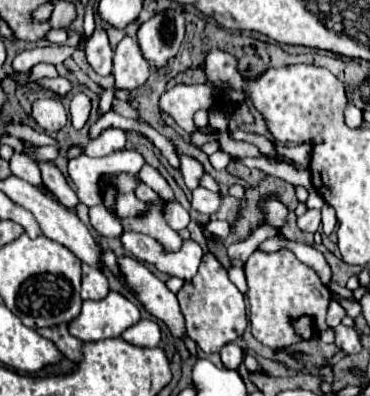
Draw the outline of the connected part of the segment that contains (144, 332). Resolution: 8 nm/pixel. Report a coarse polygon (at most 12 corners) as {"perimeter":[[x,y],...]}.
{"perimeter":[[139,320],[121,334],[135,346],[153,348],[161,340],[155,320]]}

